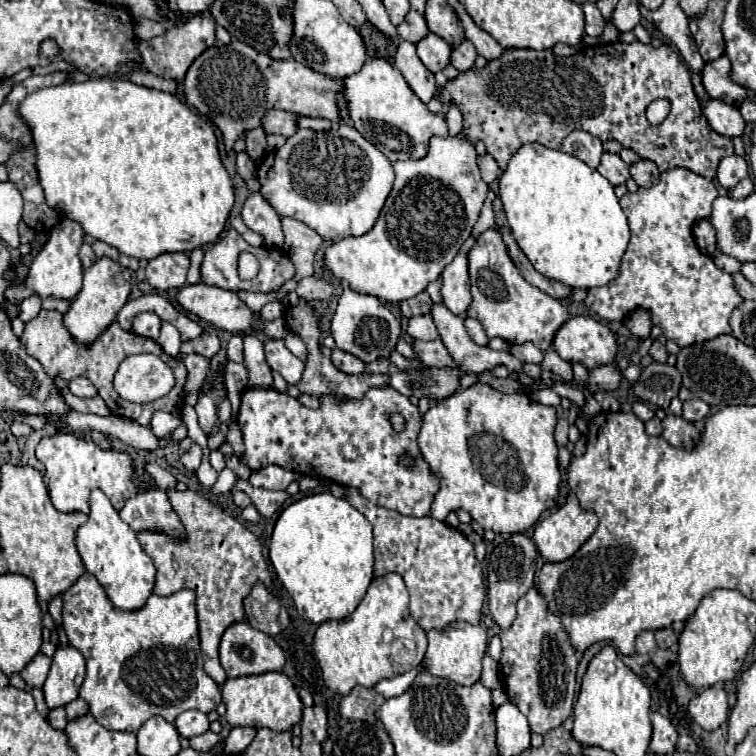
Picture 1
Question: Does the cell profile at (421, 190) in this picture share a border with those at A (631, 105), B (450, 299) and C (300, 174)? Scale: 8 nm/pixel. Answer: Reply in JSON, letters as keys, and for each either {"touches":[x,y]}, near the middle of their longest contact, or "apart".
{"A":{"touches":[466,138]},"B":{"touches":[449,263]},"C":{"touches":[378,214]}}

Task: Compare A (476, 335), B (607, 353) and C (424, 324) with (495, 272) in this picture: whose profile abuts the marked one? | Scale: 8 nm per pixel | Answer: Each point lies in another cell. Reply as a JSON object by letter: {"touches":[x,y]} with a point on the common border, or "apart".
{"A":{"touches":[480,323]},"B":{"touches":[558,330]},"C":"apart"}

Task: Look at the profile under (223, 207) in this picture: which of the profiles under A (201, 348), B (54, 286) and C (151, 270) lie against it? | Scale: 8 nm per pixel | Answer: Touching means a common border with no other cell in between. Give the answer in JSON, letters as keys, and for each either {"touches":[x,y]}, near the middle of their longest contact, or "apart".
{"A":"apart","B":{"touches":[76,221]},"C":{"touches":[164,252]}}

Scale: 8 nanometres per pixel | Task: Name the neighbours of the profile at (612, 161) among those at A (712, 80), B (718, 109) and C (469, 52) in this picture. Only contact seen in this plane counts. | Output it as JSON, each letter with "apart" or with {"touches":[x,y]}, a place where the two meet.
{"A":"apart","B":"apart","C":"apart"}

